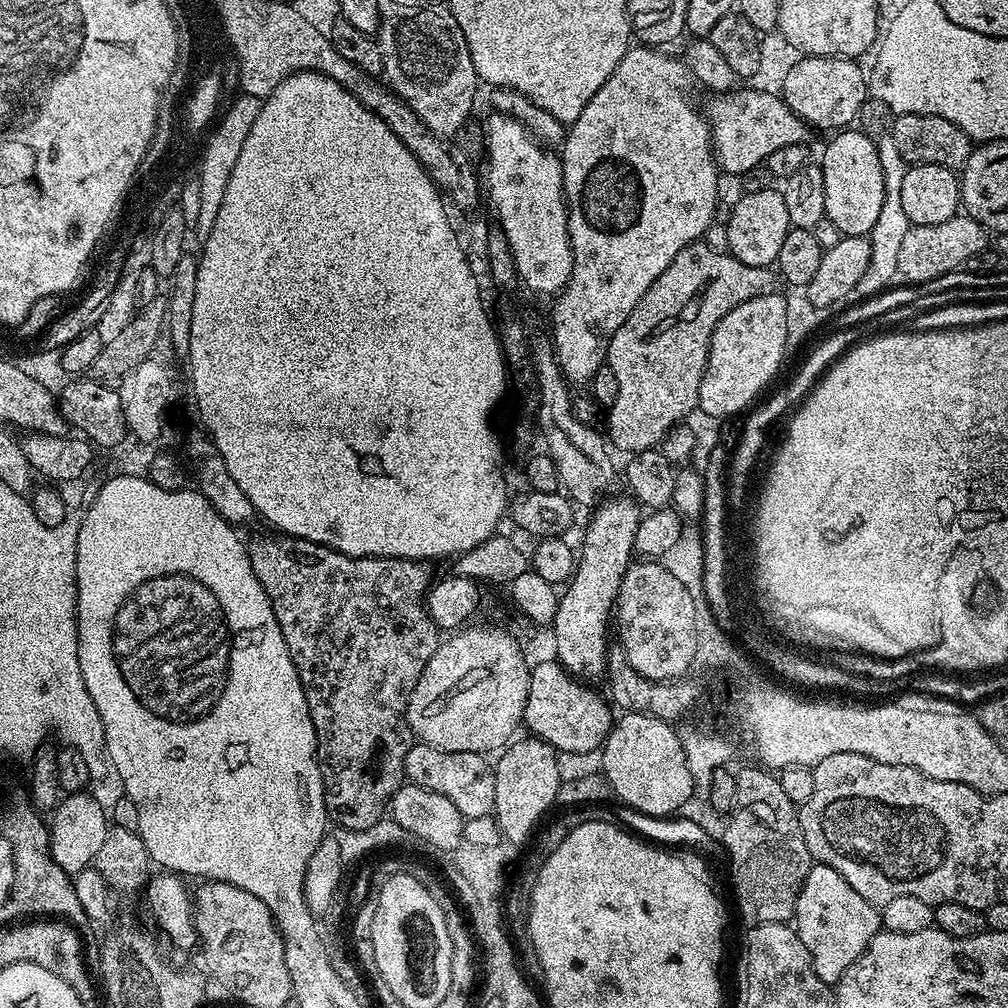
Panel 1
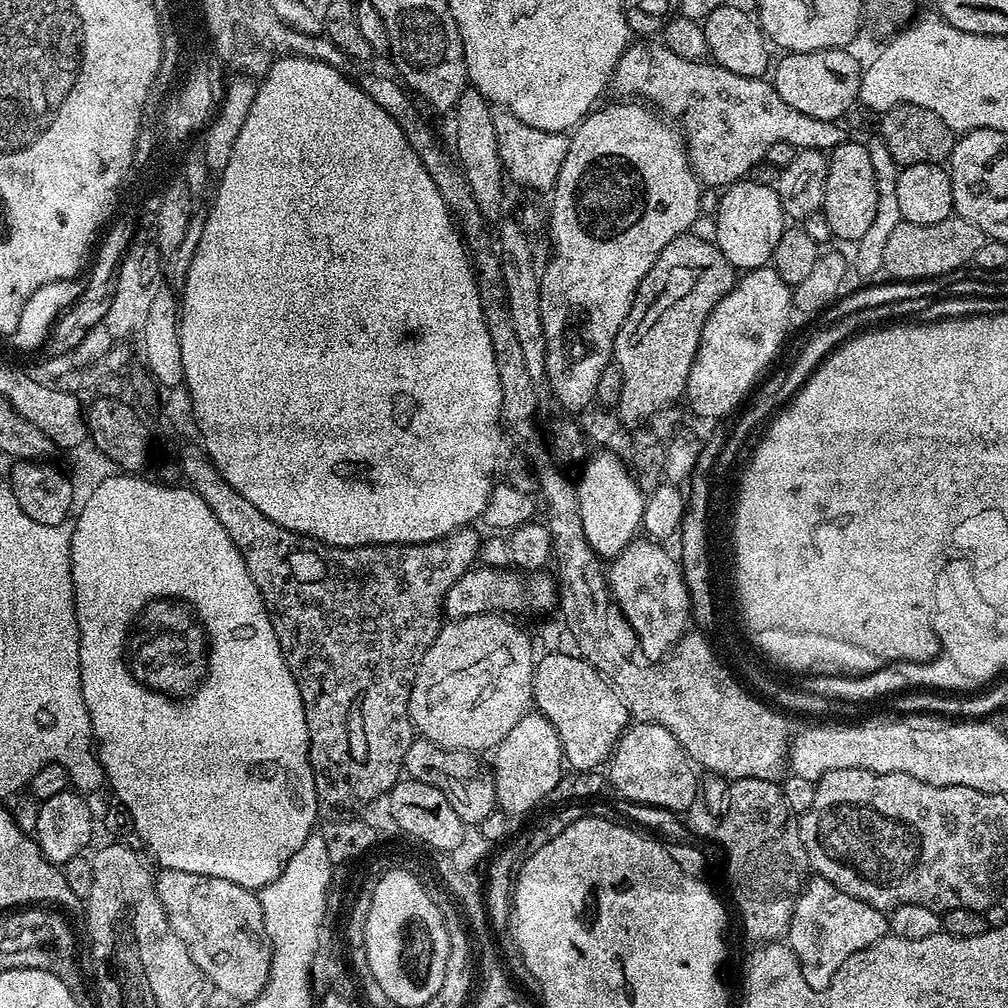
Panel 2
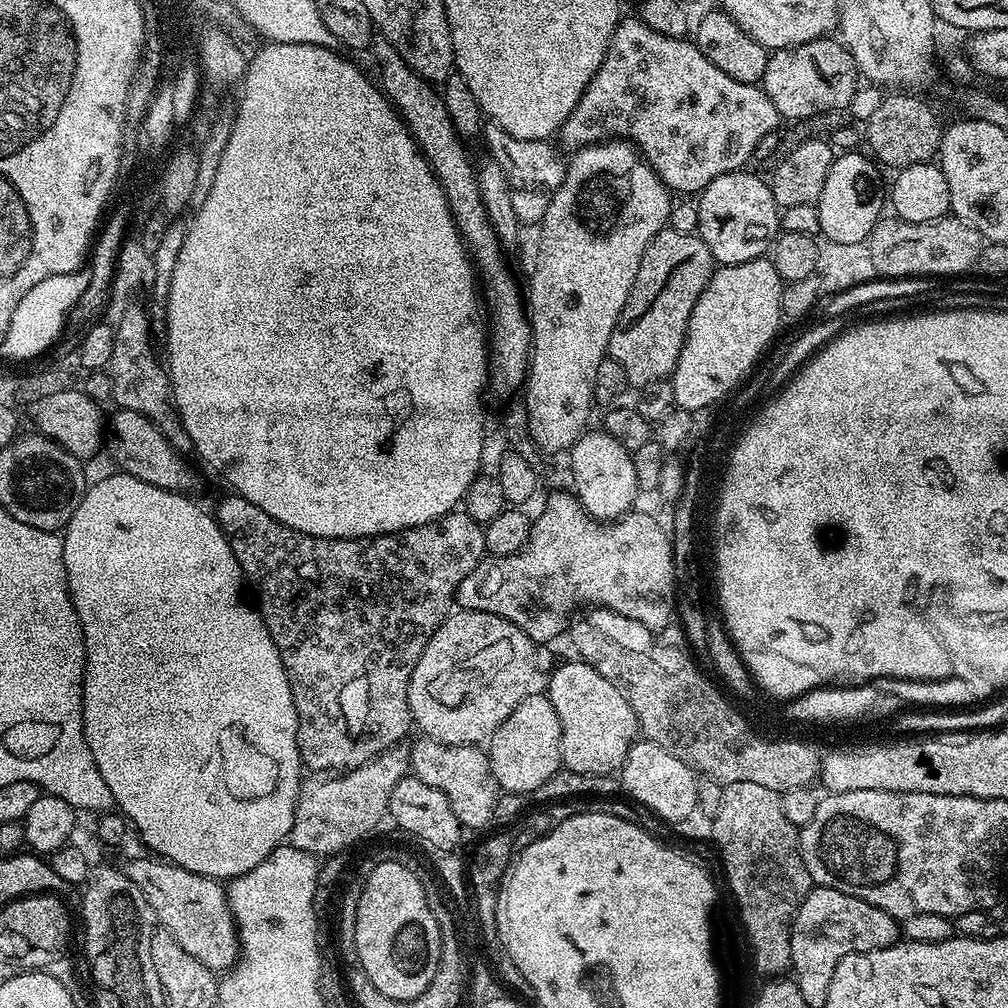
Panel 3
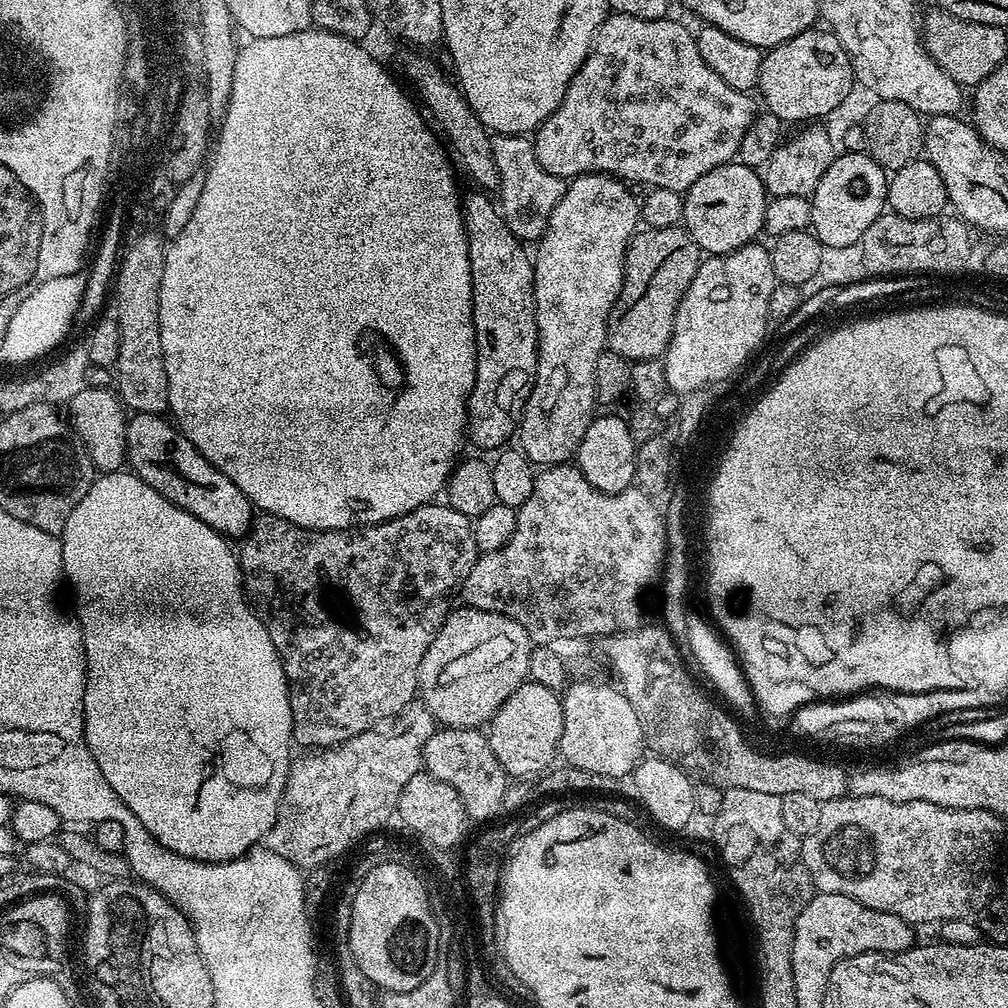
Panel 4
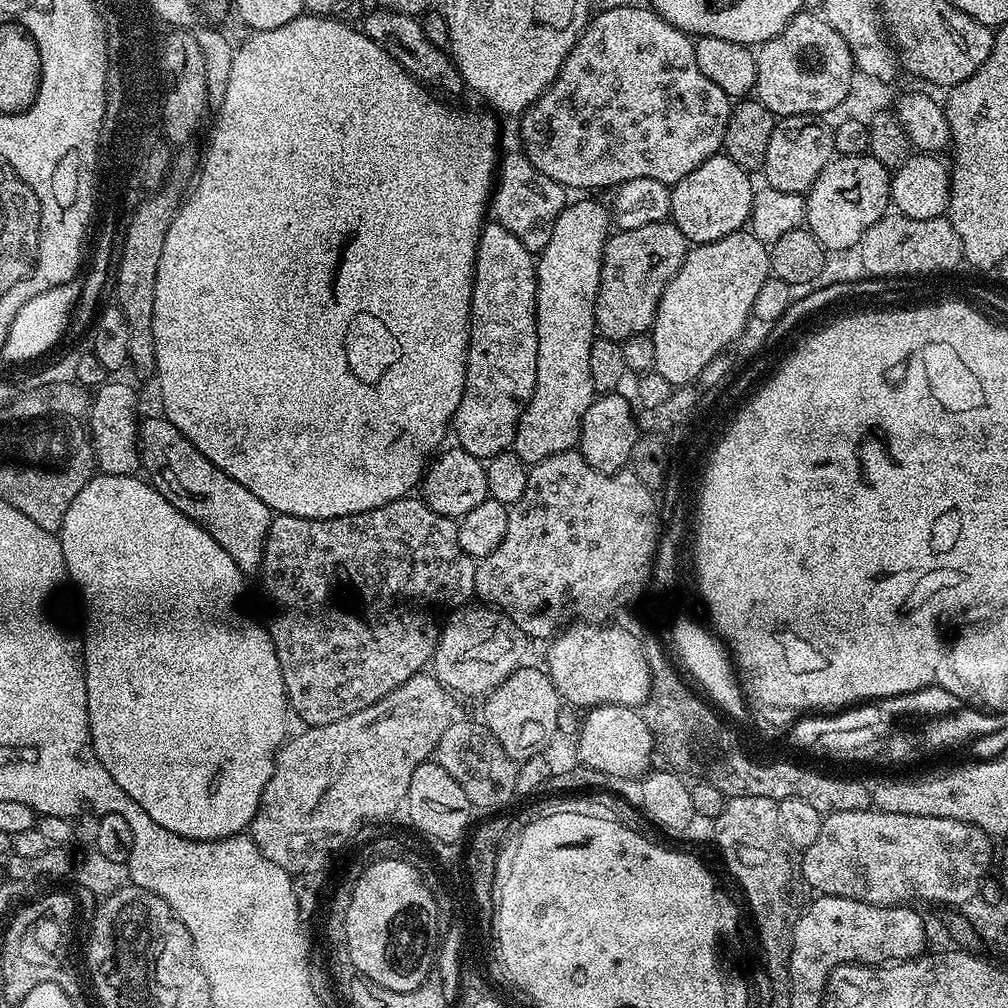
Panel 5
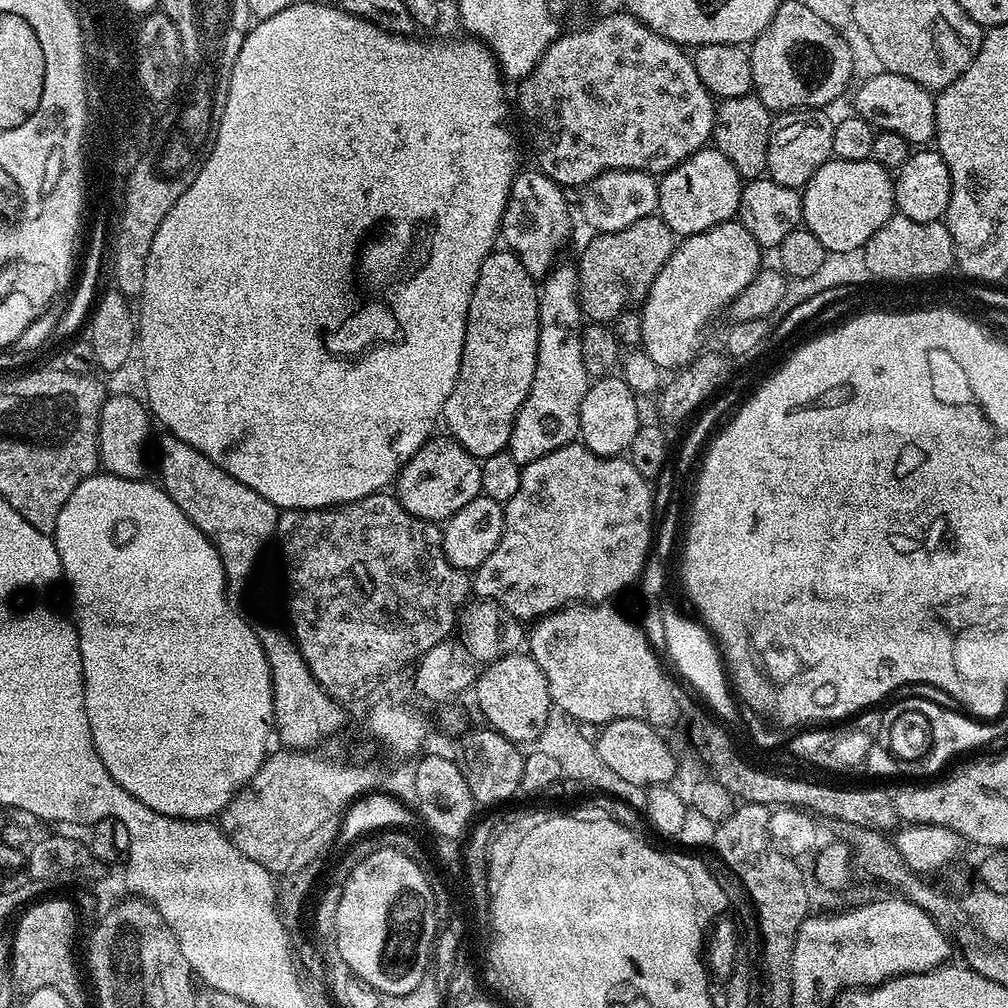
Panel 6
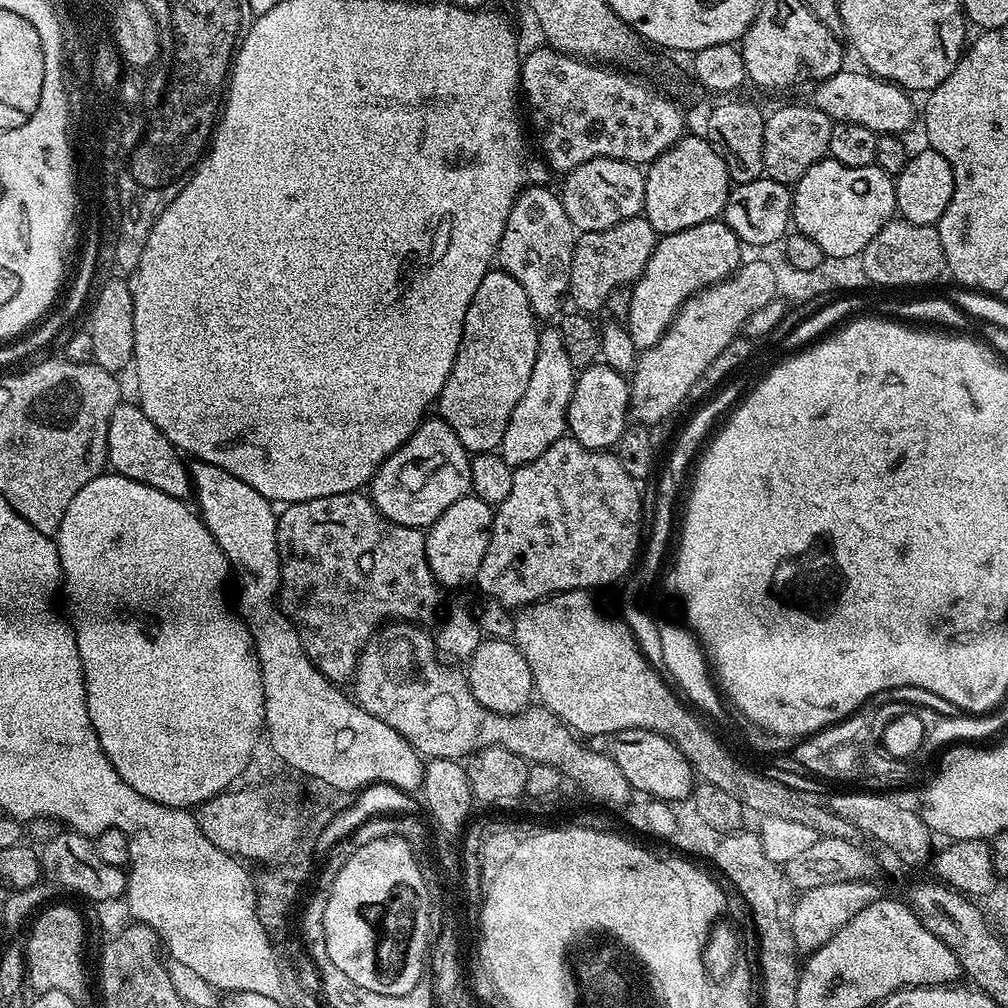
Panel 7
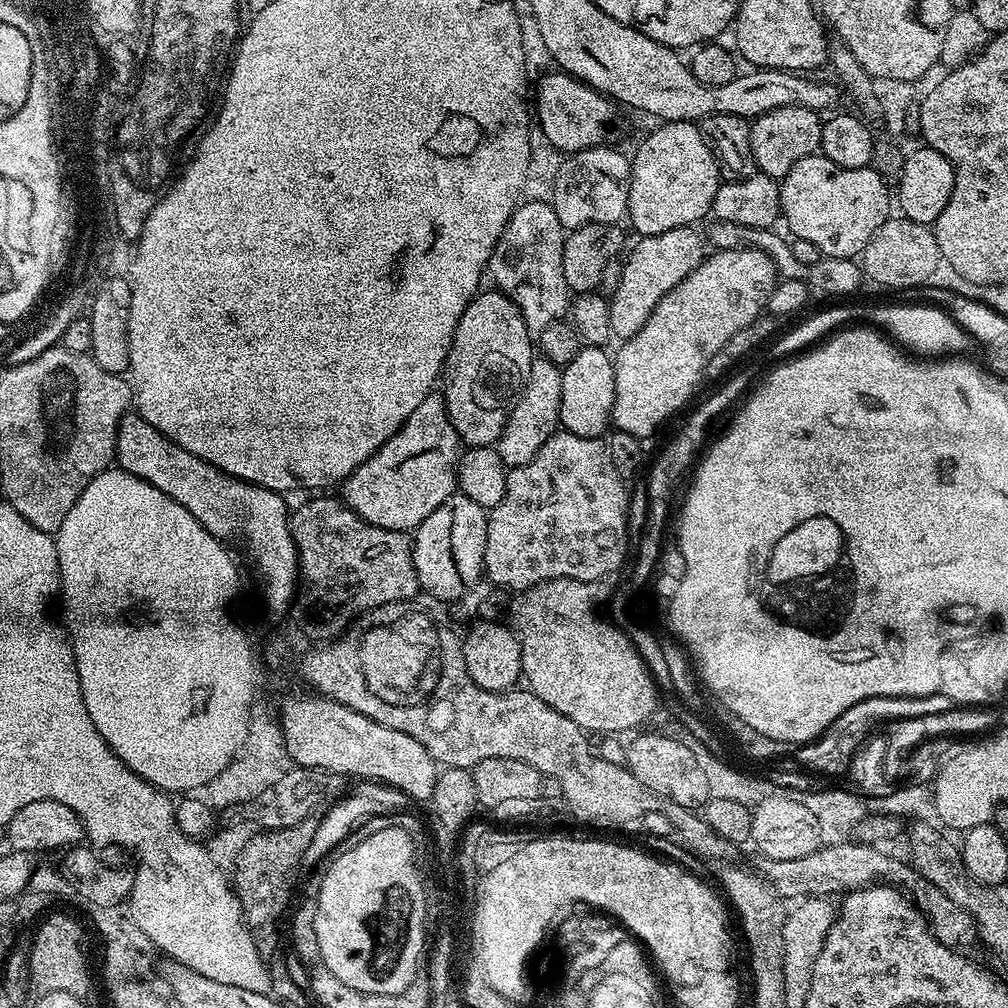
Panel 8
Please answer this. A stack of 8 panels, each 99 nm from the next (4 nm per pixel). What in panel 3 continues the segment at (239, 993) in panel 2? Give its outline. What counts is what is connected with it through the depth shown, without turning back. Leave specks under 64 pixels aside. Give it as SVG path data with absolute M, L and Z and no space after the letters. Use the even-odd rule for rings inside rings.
M134 858L125 866L127 877L149 902L156 917L191 957L213 972L231 969L239 959L236 923L229 909L225 887L211 876L196 875L158 858Z

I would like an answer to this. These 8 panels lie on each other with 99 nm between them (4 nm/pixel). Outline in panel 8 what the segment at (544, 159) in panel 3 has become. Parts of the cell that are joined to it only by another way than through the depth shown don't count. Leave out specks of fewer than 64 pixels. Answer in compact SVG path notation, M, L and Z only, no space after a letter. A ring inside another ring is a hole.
M547 199L527 200L517 204L506 230L502 230L487 271L496 279L495 287L518 306L525 326L539 330L563 321L570 312L570 293L566 274L562 274L566 229Z

